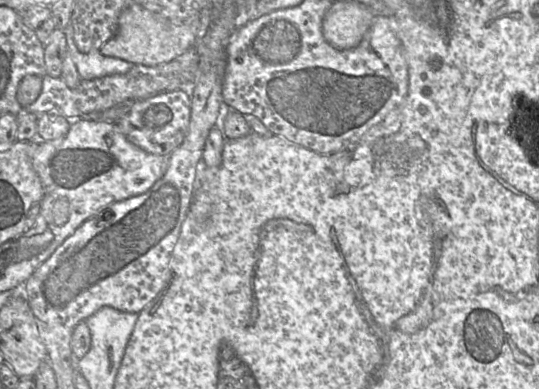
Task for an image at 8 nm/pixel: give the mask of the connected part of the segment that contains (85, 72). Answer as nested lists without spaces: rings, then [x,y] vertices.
[[[69,24],[63,31],[65,33],[69,54],[82,80],[125,74],[134,66],[134,64],[119,58],[104,56],[99,50],[82,53],[75,44],[73,26]]]

